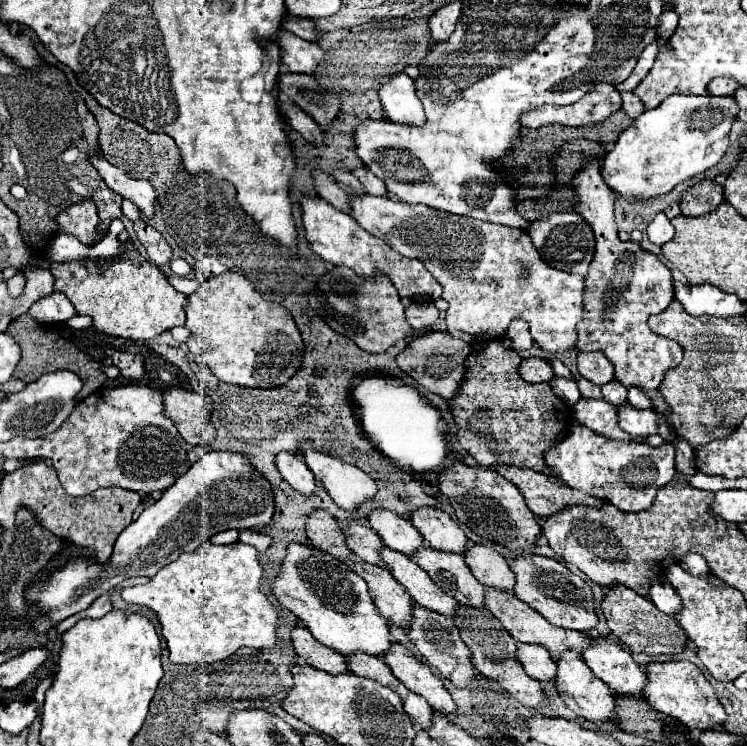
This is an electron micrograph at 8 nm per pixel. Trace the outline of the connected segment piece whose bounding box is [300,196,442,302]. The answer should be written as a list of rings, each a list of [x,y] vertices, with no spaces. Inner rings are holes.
[[[308,196],[300,200],[300,206],[302,206],[302,224],[306,230],[308,244],[314,250],[314,254],[318,254],[322,260],[330,264],[348,266],[362,278],[368,278],[376,270],[380,270],[392,280],[400,298],[408,298],[412,302],[434,302],[442,296],[442,286],[424,268],[420,260],[410,260],[406,256],[396,254],[384,240],[364,232],[362,226],[356,224],[348,212],[336,210],[322,198],[308,198]]]

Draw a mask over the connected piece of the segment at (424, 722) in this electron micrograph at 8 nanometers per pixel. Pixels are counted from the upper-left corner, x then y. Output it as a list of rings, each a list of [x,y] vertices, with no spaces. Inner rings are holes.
[[[408,692],[406,696],[402,696],[402,704],[404,704],[406,714],[414,720],[414,724],[418,728],[422,728],[422,730],[428,730],[428,726],[432,722],[432,708],[430,708],[430,704],[422,696],[418,696],[414,692]]]

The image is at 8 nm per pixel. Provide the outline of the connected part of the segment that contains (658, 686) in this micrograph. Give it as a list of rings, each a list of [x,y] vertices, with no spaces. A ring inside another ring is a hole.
[[[670,660],[670,662],[650,662],[646,664],[646,676],[648,684],[642,690],[642,696],[648,700],[648,704],[678,722],[682,722],[688,728],[698,730],[722,730],[724,720],[728,718],[722,704],[718,702],[712,684],[704,678],[702,670],[686,660]]]

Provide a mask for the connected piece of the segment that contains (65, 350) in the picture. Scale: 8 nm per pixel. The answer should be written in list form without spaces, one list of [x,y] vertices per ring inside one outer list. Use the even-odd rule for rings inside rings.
[[[22,314],[20,318],[16,318],[8,330],[6,330],[22,348],[22,360],[14,370],[14,378],[22,380],[28,384],[28,380],[36,380],[36,376],[42,376],[46,372],[56,372],[56,370],[70,370],[74,374],[78,374],[84,380],[84,388],[80,390],[80,394],[76,396],[76,400],[84,400],[86,396],[90,396],[94,390],[98,390],[102,386],[102,382],[106,380],[106,376],[100,372],[100,362],[92,360],[88,354],[84,354],[80,348],[76,348],[68,338],[58,336],[52,330],[44,330],[32,316]]]

